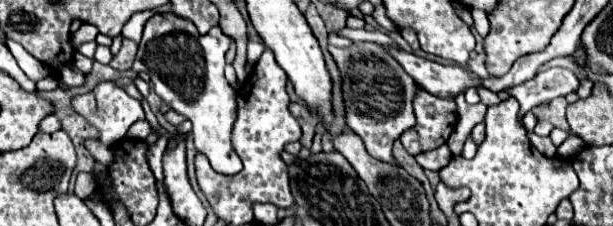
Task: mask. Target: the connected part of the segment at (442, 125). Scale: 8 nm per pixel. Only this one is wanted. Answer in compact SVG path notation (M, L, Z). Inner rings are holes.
M416 86L414 114L416 114L414 128L408 128L400 136L404 148L412 156L426 150L434 150L448 140L458 118L456 100L434 96L430 92L424 92L422 86Z

